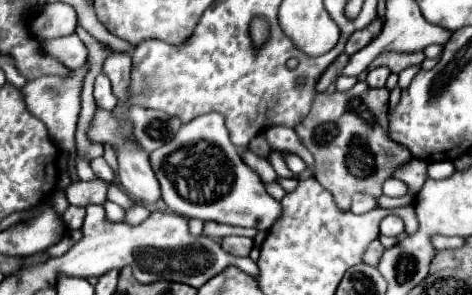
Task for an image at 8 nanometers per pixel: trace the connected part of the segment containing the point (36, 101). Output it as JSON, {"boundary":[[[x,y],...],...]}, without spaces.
{"boundary":[[[89,63],[77,71],[71,73],[69,79],[61,79],[61,77],[39,77],[35,81],[29,81],[21,93],[23,93],[23,101],[27,105],[27,111],[31,111],[35,117],[39,117],[47,129],[49,129],[49,137],[53,139],[53,143],[63,149],[69,151],[68,169],[72,181],[79,180],[75,167],[75,127],[77,127],[77,117],[81,111],[81,87],[83,87],[83,77],[89,69]]]}

